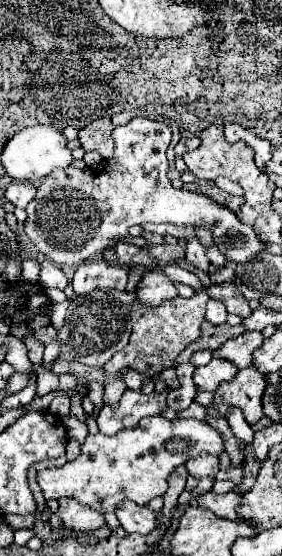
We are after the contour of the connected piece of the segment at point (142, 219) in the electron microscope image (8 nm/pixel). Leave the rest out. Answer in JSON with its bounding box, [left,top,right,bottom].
[24,117,264,267]

